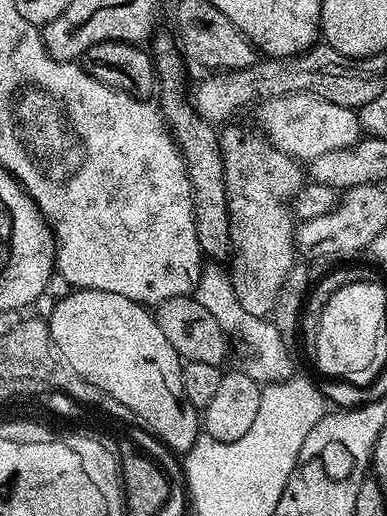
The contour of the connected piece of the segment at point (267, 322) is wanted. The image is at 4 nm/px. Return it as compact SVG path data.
M209 262L204 265L203 270L200 272L193 298L199 301L201 306L204 306L205 310L220 323L223 332L228 337L231 337L234 341L236 339L243 344L245 356L243 364L241 364L241 370L249 374L260 386L289 381L296 375L297 368L295 368L288 341L281 338L274 321L266 317L246 313L242 309L241 302L237 301L236 292L233 290L230 275L224 270L222 265L215 262Z

